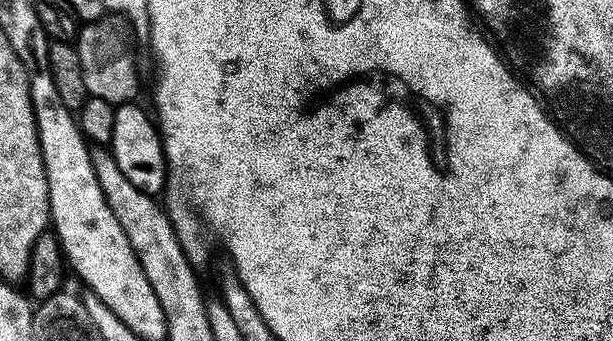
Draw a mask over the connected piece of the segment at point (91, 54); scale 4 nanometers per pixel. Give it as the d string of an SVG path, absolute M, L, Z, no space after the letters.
M118 19L91 21L81 26L76 48L84 67L84 84L88 86L91 98L102 99L115 107L139 100L138 61L134 58L133 43L127 26Z

